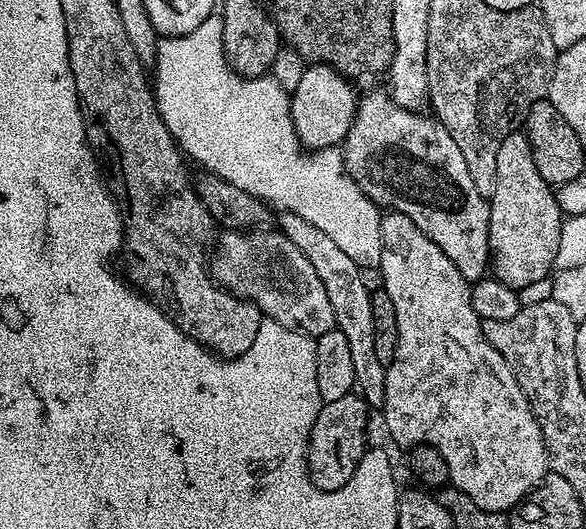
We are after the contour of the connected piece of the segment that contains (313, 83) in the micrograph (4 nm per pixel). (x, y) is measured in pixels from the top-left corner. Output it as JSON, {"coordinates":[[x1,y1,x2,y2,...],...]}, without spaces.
{"coordinates":[[308,64,301,75,297,91,290,94,291,118,303,148,333,149,342,146,355,118,357,92,350,80,328,65]]}

